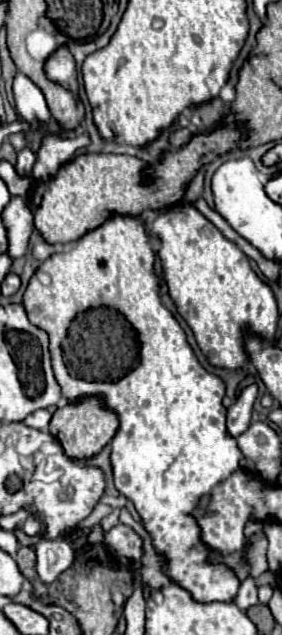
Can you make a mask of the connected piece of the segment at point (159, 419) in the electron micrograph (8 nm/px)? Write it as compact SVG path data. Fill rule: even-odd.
M113 216L103 226L87 232L75 248L49 256L33 274L23 296L23 306L29 320L49 334L53 370L63 396L67 400L81 400L83 396L101 394L105 404L119 414L119 430L111 446L115 486L127 500L133 502L135 510L139 512L141 524L149 532L155 550L165 558L165 574L179 588L185 588L197 602L233 602L239 590L239 578L229 566L213 564L215 552L209 550L209 546L201 540L201 530L197 530L197 520L191 512L199 506L203 494L211 492L213 486L229 478L239 468L243 454L235 438L227 434L227 410L221 404L225 396L223 380L215 374L209 374L197 362L191 346L185 340L183 328L159 300L159 280L153 272L155 258L153 240L149 238L145 224L131 216ZM89 308L117 310L131 324L135 332L133 340L139 344L133 364L123 370L115 370L115 374L97 374L95 380L73 376L63 360L61 350L61 342L67 338L71 322L79 312Z

